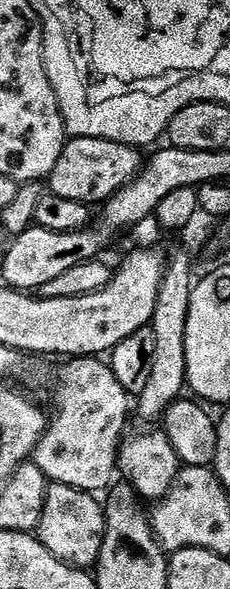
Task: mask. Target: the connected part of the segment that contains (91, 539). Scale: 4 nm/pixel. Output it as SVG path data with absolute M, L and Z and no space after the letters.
M50 484L49 490L47 491L47 499L43 503L43 519L36 527L35 536L43 547L47 547L47 551L51 551L51 555L55 555L57 561L62 561L64 565L71 565L74 569L84 569L86 571L92 570L96 566L97 560L99 559L99 551L103 547L103 535L105 534L105 510L102 502L97 500L98 498L94 494L85 493L82 489L67 487L66 485Z

